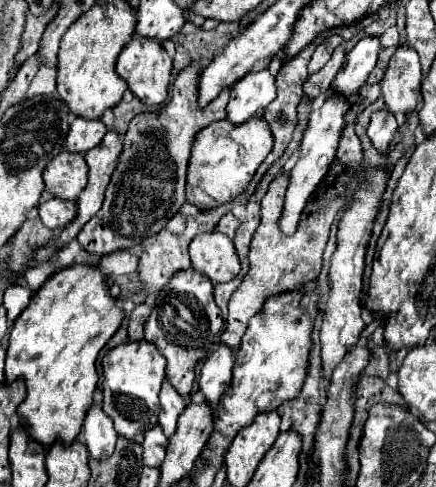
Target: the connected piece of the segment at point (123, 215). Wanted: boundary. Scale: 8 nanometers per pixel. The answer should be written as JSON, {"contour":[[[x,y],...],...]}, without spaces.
{"contour":[[[188,65],[178,73],[174,81],[174,95],[172,99],[160,109],[160,111],[148,111],[136,115],[128,131],[124,135],[124,147],[118,155],[118,165],[112,173],[112,179],[106,189],[106,199],[102,209],[82,227],[78,233],[78,241],[88,253],[114,253],[120,249],[130,249],[140,243],[144,243],[146,237],[152,237],[164,229],[164,225],[180,211],[180,207],[186,203],[186,171],[188,171],[188,161],[192,153],[192,143],[198,131],[208,127],[212,121],[224,119],[226,117],[226,105],[230,101],[230,87],[222,89],[222,95],[218,95],[214,101],[210,101],[206,107],[198,105],[198,83],[200,83],[200,73],[202,69],[196,65]]]}

